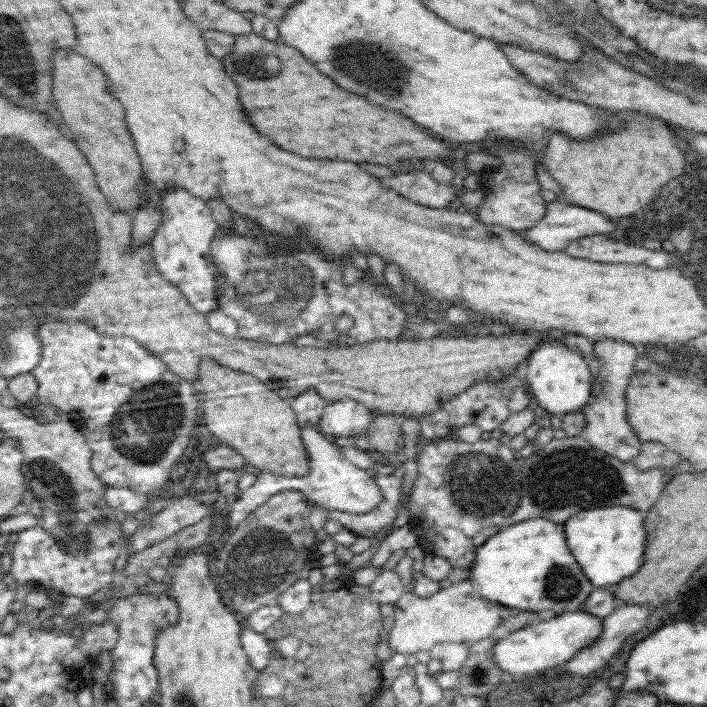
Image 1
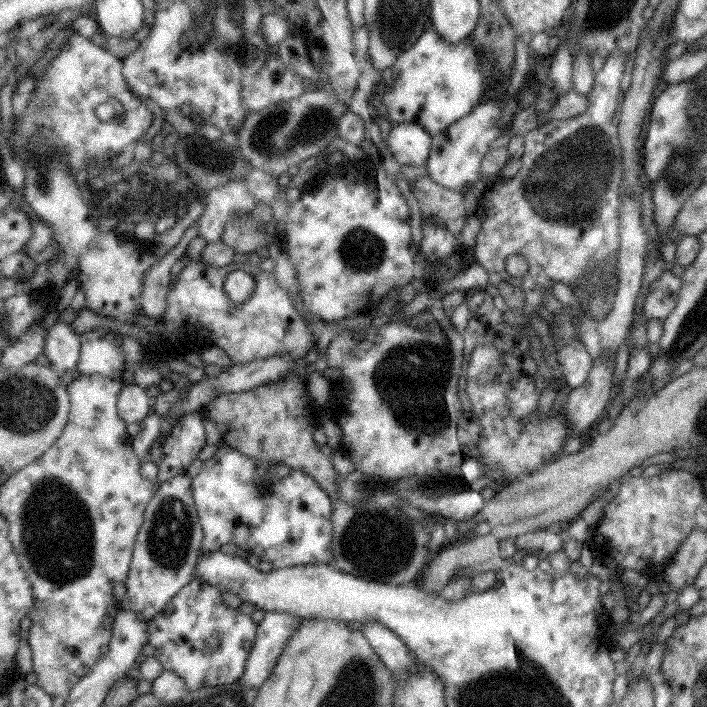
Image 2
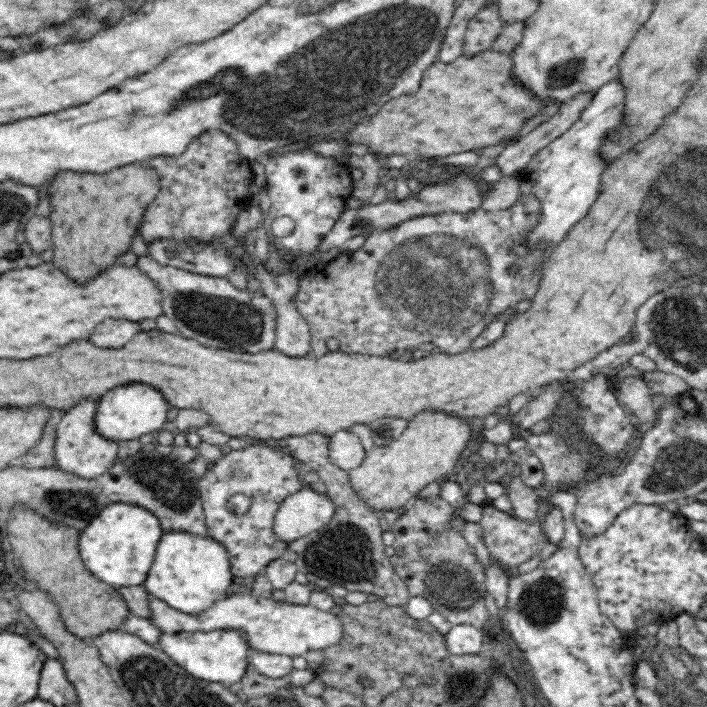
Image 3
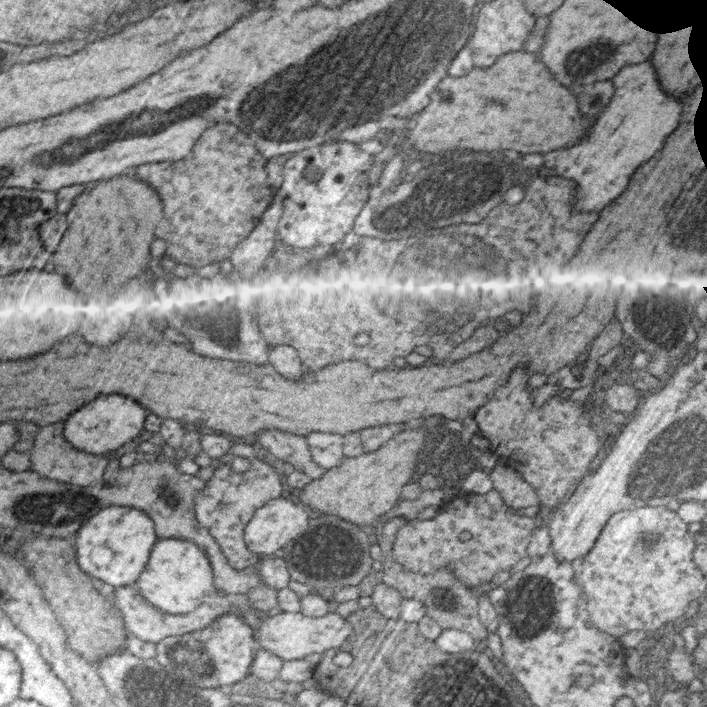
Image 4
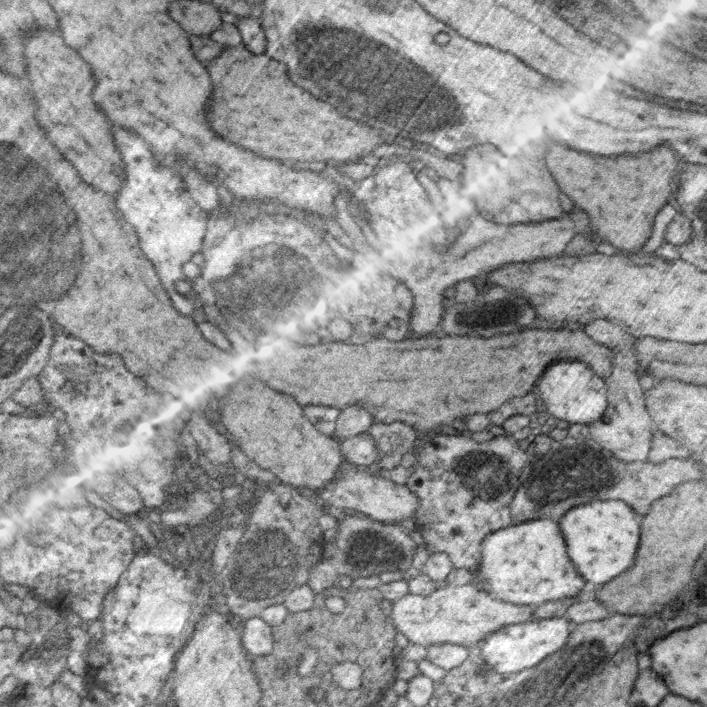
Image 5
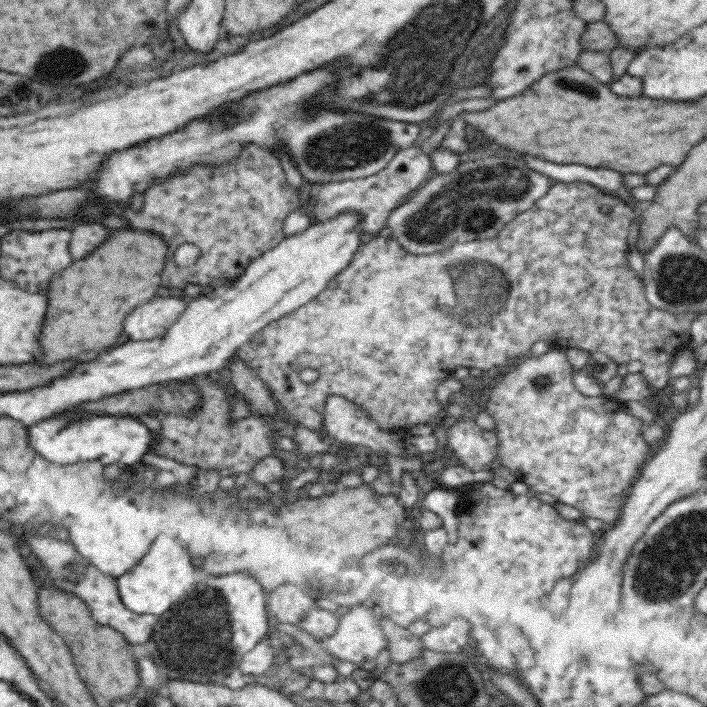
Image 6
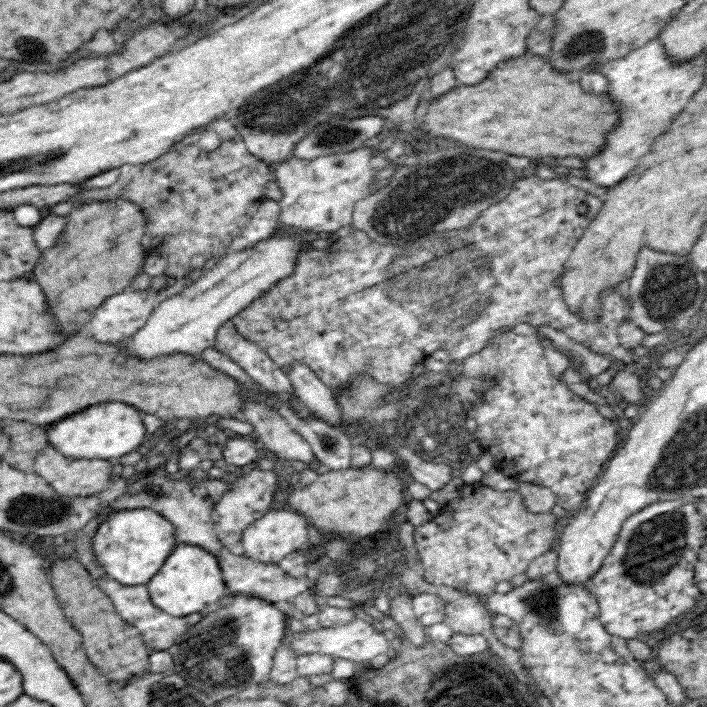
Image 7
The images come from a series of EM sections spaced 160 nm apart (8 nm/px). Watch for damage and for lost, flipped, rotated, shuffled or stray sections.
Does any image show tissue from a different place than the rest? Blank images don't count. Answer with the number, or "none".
2

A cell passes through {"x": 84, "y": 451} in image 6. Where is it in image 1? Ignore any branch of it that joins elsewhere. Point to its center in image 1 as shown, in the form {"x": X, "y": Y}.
{"x": 559, "y": 378}

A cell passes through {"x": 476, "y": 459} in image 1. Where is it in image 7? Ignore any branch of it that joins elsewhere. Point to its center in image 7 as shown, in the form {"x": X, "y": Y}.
{"x": 248, "y": 497}

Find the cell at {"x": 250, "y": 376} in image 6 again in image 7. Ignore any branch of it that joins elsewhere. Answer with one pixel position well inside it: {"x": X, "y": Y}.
{"x": 277, "y": 436}

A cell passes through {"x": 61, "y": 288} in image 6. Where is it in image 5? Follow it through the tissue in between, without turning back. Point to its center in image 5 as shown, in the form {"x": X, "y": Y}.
{"x": 623, "y": 193}

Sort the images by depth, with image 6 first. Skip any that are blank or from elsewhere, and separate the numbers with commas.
6, 7, 4, 3, 5, 1

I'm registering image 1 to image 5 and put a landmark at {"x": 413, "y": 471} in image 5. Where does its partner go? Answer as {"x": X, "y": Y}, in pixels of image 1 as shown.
{"x": 407, "y": 476}

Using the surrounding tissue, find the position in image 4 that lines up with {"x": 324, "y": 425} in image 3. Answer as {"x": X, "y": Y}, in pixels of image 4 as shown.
{"x": 312, "y": 425}

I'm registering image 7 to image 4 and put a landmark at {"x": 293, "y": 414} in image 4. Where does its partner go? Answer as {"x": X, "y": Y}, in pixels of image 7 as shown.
{"x": 305, "y": 414}

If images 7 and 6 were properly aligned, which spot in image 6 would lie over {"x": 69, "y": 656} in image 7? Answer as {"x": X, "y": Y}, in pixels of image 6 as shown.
{"x": 45, "y": 647}

